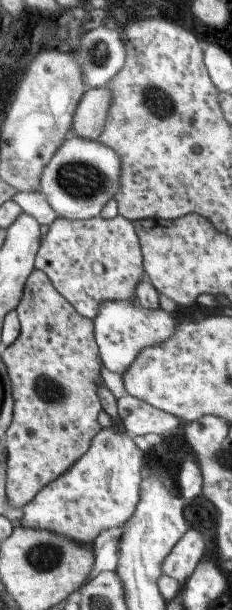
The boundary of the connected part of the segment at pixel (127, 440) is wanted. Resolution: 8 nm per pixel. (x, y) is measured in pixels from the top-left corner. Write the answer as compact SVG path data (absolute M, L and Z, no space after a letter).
M107 385L99 387L104 411L111 415L113 427L103 431L93 440L92 448L81 457L67 473L53 481L47 488L21 511L25 513L23 527L49 529L59 535L67 535L81 545L89 545L99 539L107 529L117 533L135 515L141 501L140 492L148 467L156 463L155 455L141 451L133 441L133 435L121 431L122 417L119 415L118 399Z

